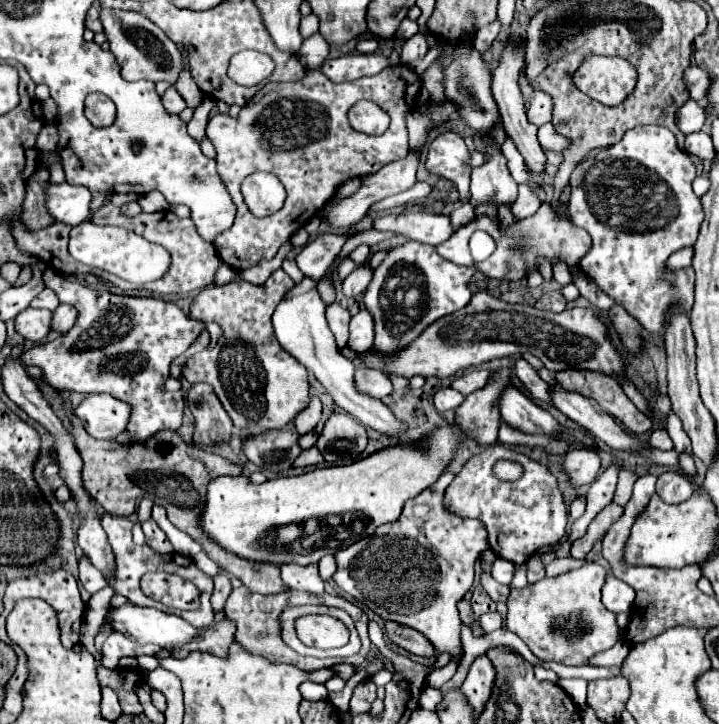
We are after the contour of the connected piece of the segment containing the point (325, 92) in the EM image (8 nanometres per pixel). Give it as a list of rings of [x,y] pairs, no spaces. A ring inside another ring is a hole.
[[[407,65],[387,67],[373,77],[337,85],[321,75],[321,69],[309,69],[301,81],[279,83],[265,93],[261,89],[237,117],[223,113],[213,115],[207,124],[206,136],[217,149],[217,173],[223,177],[237,207],[235,223],[213,241],[221,261],[235,271],[245,271],[255,267],[261,259],[273,259],[277,249],[301,229],[315,211],[321,211],[347,179],[375,173],[387,163],[403,159],[409,153],[405,115],[415,107],[419,87],[421,79]],[[359,99],[369,99],[389,113],[391,125],[383,135],[371,137],[357,133],[349,125],[345,107],[353,107]],[[255,171],[273,173],[287,191],[283,207],[269,217],[251,215],[243,203],[241,183]]]

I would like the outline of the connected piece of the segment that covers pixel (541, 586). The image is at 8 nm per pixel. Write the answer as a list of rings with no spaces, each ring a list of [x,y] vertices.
[[[581,567],[571,573],[543,579],[525,589],[511,589],[509,593],[509,613],[507,613],[507,629],[517,633],[527,647],[543,661],[557,661],[563,665],[581,665],[589,657],[599,651],[605,651],[617,643],[619,627],[615,621],[615,613],[607,611],[601,603],[601,587],[605,583],[607,571],[603,567]]]

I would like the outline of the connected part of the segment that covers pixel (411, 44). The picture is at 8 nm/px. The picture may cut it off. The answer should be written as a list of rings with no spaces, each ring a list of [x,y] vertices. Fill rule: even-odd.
[[[417,33],[405,41],[400,53],[401,63],[409,64],[417,59],[422,59],[428,52],[428,49],[425,37],[421,33]]]

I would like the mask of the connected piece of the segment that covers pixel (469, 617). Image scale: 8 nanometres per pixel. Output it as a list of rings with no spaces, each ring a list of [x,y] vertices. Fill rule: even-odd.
[[[462,599],[459,602],[459,613],[461,613],[461,621],[463,621],[463,625],[471,627],[471,625],[475,623],[475,615],[473,615],[473,609],[469,601]]]

